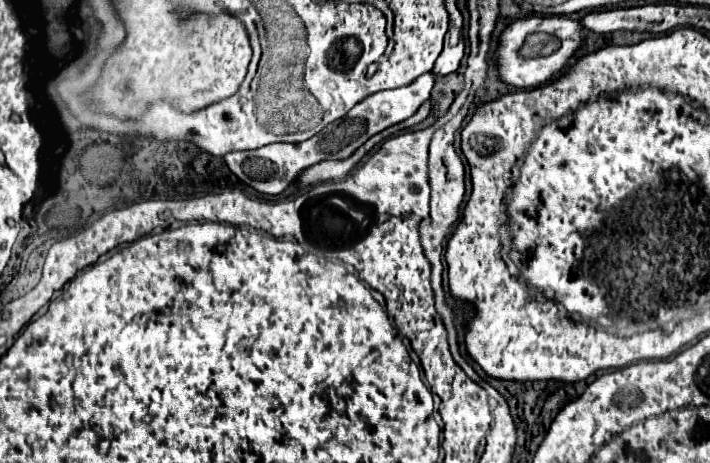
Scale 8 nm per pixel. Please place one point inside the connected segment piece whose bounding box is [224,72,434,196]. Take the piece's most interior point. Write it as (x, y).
(270, 169)

